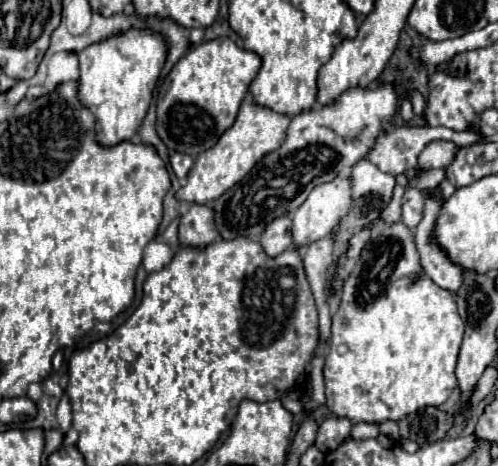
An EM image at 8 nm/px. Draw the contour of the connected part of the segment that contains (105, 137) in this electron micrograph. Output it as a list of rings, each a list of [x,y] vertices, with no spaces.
[[[130,28],[106,40],[94,42],[80,52],[80,90],[78,96],[96,116],[96,140],[104,146],[114,146],[130,140],[142,124],[160,70],[166,62],[166,40],[150,28]]]

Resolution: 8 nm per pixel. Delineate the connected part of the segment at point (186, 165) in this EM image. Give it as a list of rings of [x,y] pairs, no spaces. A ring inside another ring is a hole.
[[[172,154],[172,156],[170,156],[170,166],[172,166],[174,174],[176,174],[180,180],[186,178],[188,170],[192,168],[192,164],[194,164],[194,160],[192,160],[190,156],[182,156],[182,154]]]

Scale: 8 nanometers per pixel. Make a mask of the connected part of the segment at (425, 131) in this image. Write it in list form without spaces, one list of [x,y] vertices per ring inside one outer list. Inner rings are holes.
[[[410,124],[400,126],[400,128],[386,126],[386,128],[378,134],[378,138],[374,140],[372,150],[366,154],[366,160],[370,160],[372,164],[376,164],[382,172],[396,176],[396,174],[402,174],[402,172],[406,172],[406,170],[416,168],[416,162],[418,162],[420,152],[422,152],[424,146],[430,144],[432,140],[450,140],[450,142],[454,142],[456,146],[466,148],[466,146],[472,146],[472,144],[480,142],[480,138],[482,138],[482,136],[480,136],[480,134],[474,134],[474,132],[454,132],[454,130],[442,128],[442,126],[440,126],[440,128],[432,128],[432,126],[410,126]]]

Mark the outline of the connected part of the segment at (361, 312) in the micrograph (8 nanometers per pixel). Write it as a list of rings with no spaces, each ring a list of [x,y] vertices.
[[[394,222],[388,224],[378,236],[374,236],[362,250],[356,268],[352,270],[352,274],[344,280],[342,286],[342,296],[340,296],[340,308],[338,312],[332,316],[332,336],[330,336],[330,350],[326,356],[326,364],[324,364],[324,382],[326,382],[326,406],[330,408],[332,414],[336,416],[346,416],[350,418],[354,424],[358,422],[376,422],[382,424],[386,420],[402,420],[402,416],[416,412],[418,408],[426,408],[426,404],[434,404],[440,406],[448,400],[448,396],[452,394],[452,390],[458,386],[454,368],[456,368],[456,360],[458,360],[458,350],[462,344],[462,336],[464,336],[464,322],[458,314],[458,306],[456,306],[456,298],[452,292],[436,286],[426,272],[420,266],[420,254],[416,250],[414,244],[414,234],[412,230],[404,224],[404,222]]]

